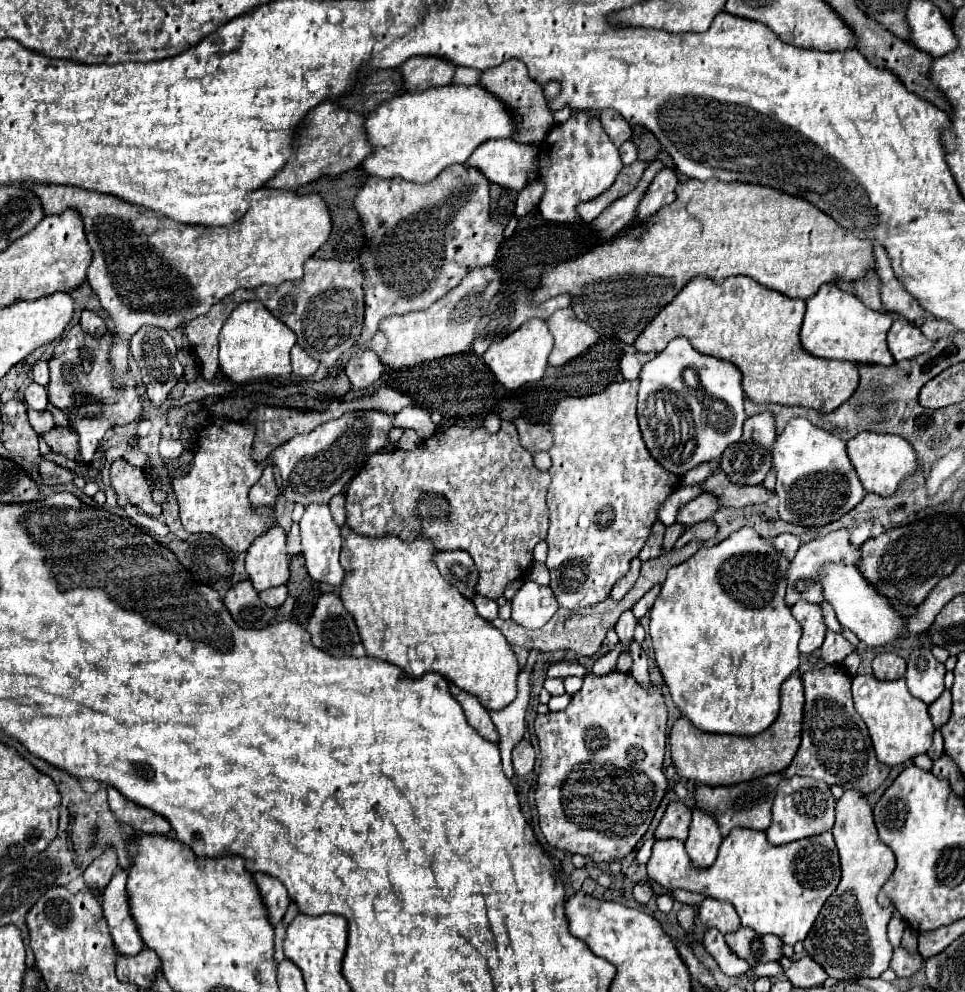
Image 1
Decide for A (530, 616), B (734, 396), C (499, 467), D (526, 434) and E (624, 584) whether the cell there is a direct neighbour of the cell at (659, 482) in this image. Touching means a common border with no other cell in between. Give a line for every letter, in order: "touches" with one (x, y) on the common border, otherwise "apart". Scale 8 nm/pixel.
A: touches (554, 596)
B: touches (644, 441)
C: touches (546, 504)
D: touches (551, 435)
E: touches (622, 577)

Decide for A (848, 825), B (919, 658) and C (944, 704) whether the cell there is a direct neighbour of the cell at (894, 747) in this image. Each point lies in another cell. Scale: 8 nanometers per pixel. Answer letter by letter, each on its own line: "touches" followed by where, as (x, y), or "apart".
A: apart
B: touches (912, 694)
C: touches (930, 717)

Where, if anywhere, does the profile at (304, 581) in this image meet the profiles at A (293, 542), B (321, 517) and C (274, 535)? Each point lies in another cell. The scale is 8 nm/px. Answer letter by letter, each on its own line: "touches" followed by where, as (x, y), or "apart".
A: apart
B: touches (310, 575)
C: touches (289, 576)

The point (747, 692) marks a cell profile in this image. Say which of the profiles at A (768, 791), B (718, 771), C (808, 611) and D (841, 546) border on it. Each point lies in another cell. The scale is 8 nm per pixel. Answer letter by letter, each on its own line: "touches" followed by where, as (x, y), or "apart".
A: apart
B: touches (742, 735)
C: touches (800, 628)
D: touches (786, 586)

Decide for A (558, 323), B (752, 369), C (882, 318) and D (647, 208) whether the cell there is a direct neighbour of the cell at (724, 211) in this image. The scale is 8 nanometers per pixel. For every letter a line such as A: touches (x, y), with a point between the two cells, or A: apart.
A: touches (584, 321)
B: touches (720, 283)
C: touches (819, 288)
D: touches (663, 206)

